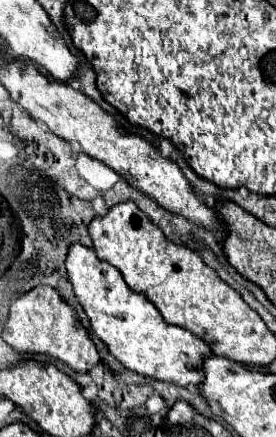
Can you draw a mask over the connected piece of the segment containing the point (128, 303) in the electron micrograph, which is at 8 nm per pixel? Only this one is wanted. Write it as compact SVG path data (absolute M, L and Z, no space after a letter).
M71 244L65 266L75 296L87 312L95 334L109 346L109 352L121 364L137 374L179 386L203 382L203 360L213 354L205 340L181 326L167 324L147 296L133 292L125 284L121 272L109 266L105 260L99 260L93 248Z

